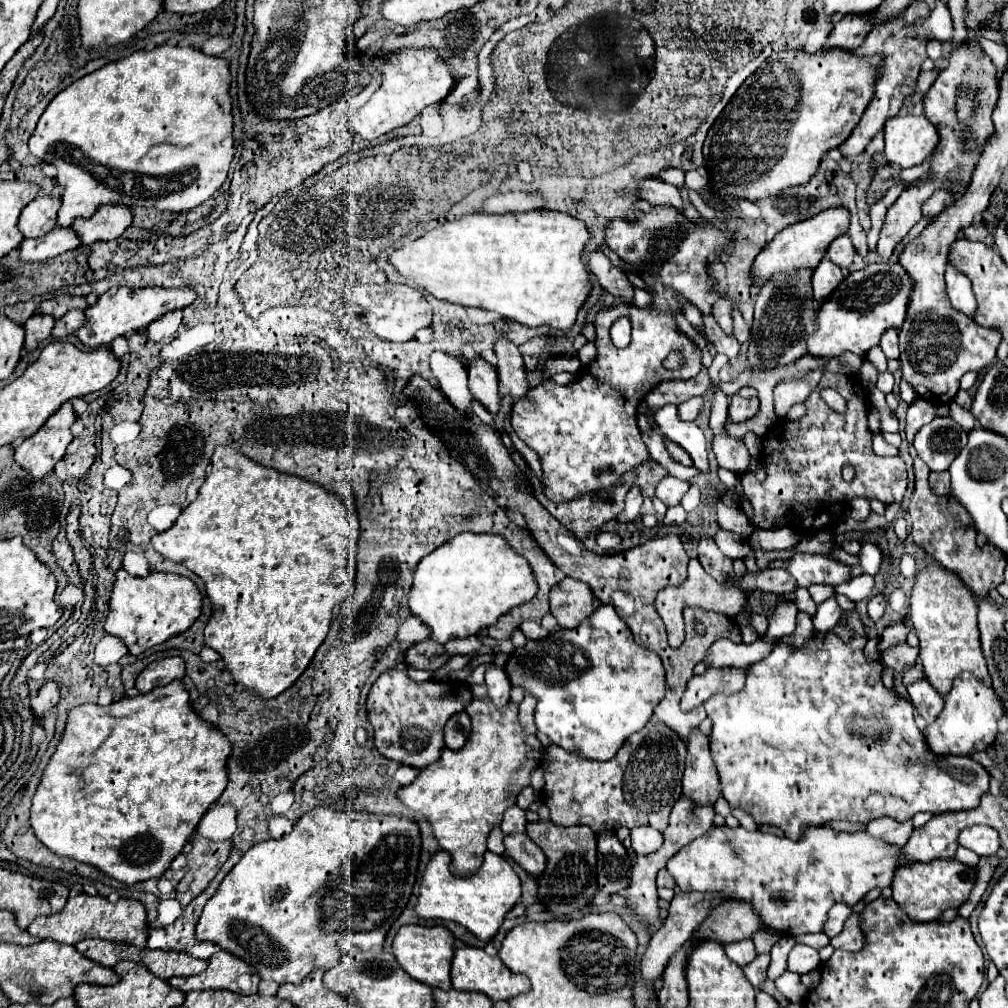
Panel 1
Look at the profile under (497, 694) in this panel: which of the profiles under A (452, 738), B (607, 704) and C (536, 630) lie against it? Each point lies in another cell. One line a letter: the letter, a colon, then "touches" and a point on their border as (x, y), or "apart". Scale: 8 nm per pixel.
A: apart
B: touches (507, 677)
C: apart

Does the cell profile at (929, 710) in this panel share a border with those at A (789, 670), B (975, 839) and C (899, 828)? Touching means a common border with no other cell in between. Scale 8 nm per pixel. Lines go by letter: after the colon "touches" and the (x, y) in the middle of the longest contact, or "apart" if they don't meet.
A: touches (911, 704)
B: apart
C: apart

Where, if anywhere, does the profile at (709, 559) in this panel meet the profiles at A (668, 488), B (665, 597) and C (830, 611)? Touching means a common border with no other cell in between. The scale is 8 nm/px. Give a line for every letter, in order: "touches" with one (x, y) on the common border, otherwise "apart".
A: apart
B: touches (705, 570)
C: apart

